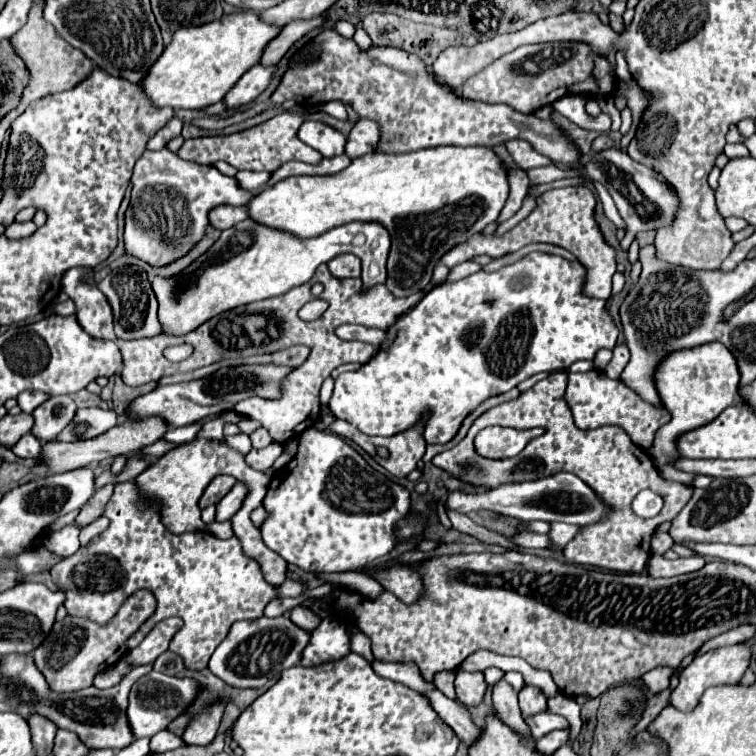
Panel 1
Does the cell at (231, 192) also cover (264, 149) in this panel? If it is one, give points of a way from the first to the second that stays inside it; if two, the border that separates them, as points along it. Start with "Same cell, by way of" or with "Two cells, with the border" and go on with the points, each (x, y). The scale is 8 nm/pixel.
Two cells, with the border (268, 175), (270, 175), (273, 171), (276, 171), (281, 165), (284, 165), (289, 161), (297, 160), (311, 165), (318, 165), (324, 158)

